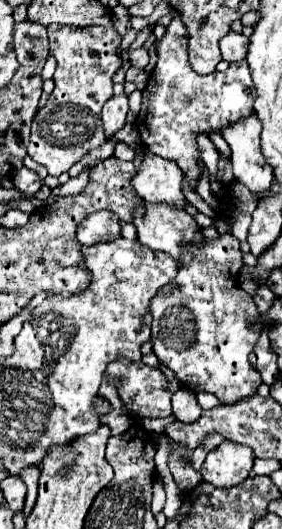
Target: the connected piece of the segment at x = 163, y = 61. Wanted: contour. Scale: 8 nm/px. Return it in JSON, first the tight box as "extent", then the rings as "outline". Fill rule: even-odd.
{"extent":[136,16,254,188],"outline":[[[180,16],[172,20],[164,38],[160,38],[156,44],[158,64],[142,92],[142,110],[136,118],[136,126],[144,146],[166,160],[174,160],[182,168],[190,186],[196,188],[200,174],[196,164],[200,160],[196,136],[200,132],[208,134],[214,128],[222,130],[224,126],[230,126],[254,112],[254,84],[246,60],[230,64],[228,72],[212,72],[206,76],[196,74],[188,62],[188,30]]]}

